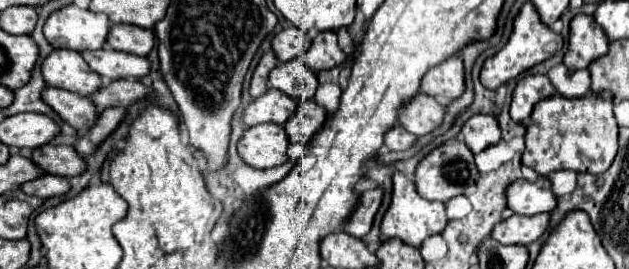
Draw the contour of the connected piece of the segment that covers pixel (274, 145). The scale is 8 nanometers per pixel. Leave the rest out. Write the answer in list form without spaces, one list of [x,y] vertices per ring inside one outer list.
[[[276,123],[250,127],[238,141],[238,155],[256,169],[272,169],[288,161],[288,137]]]

